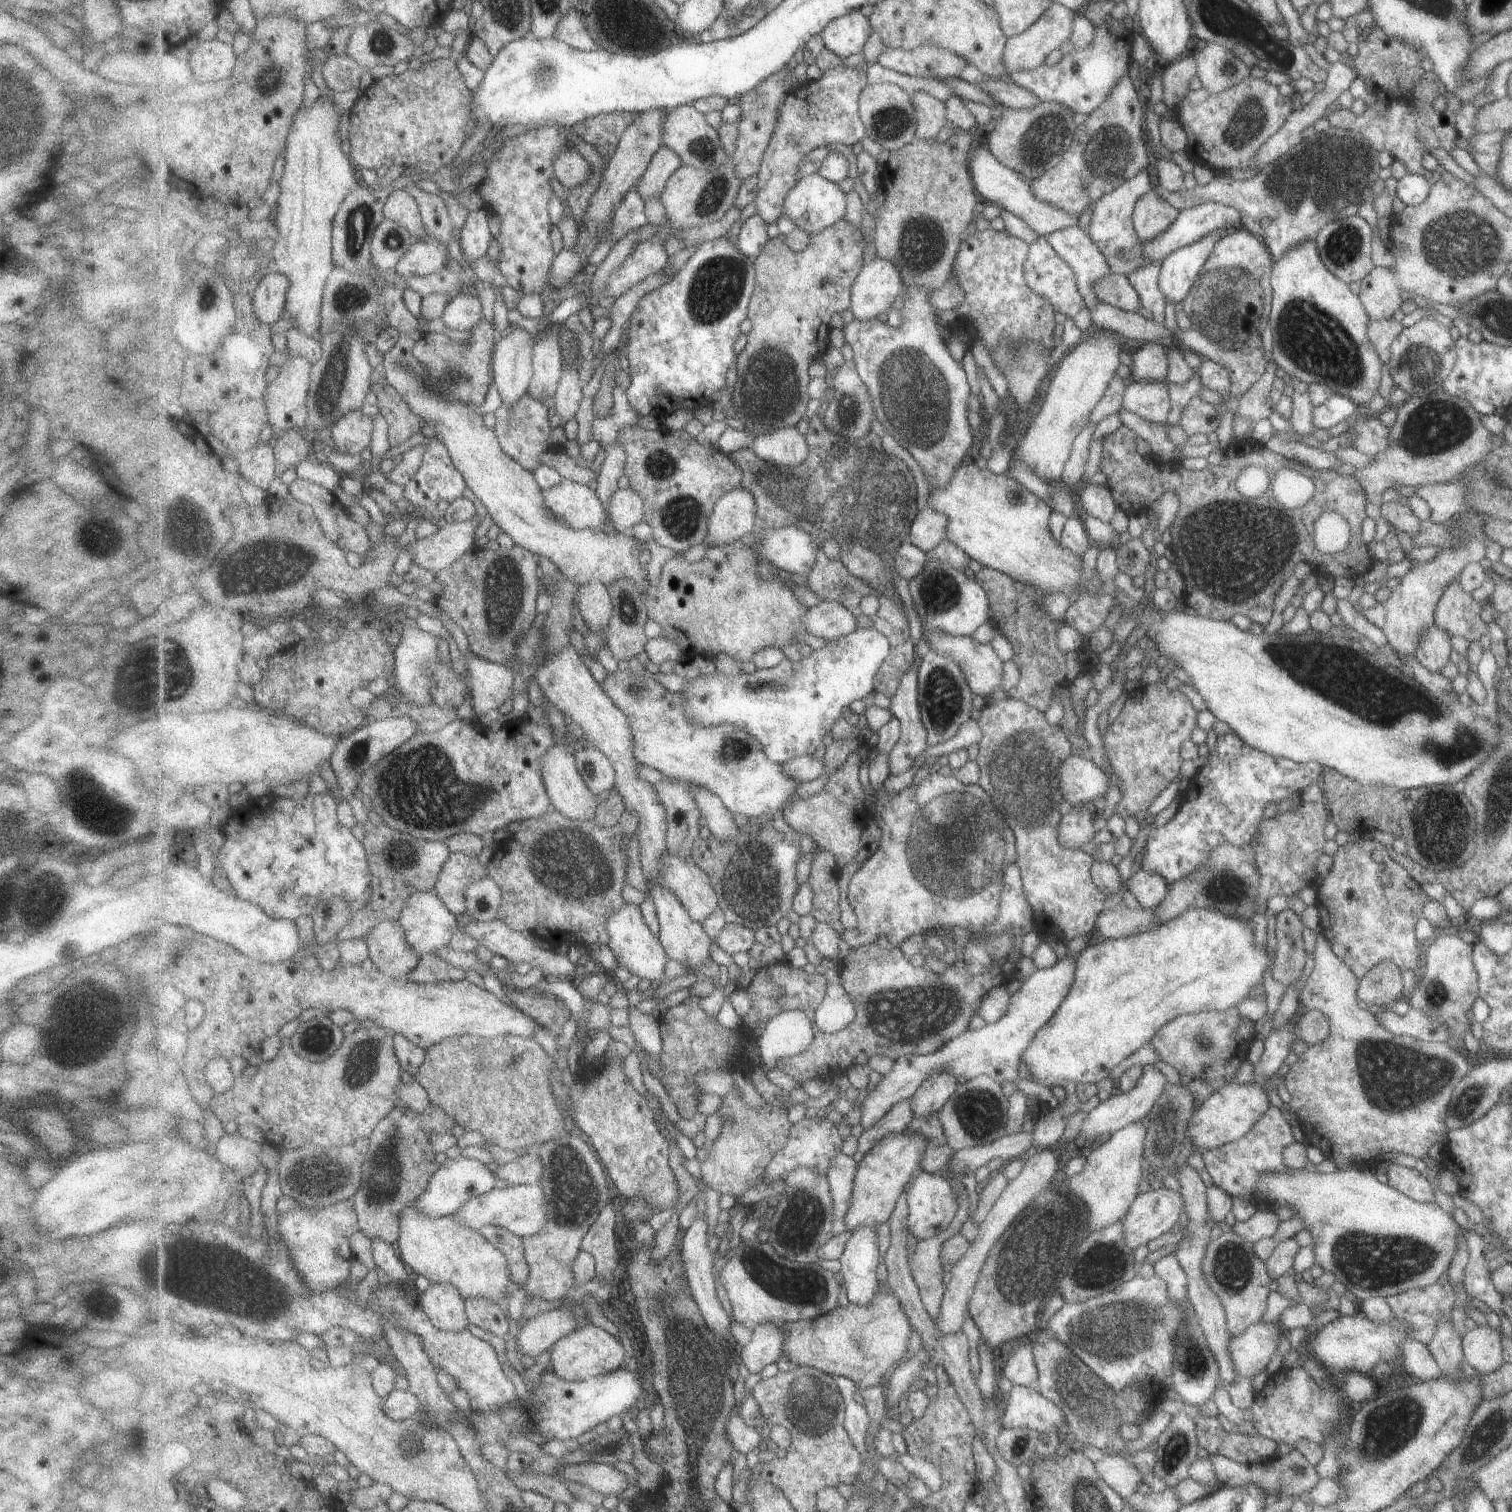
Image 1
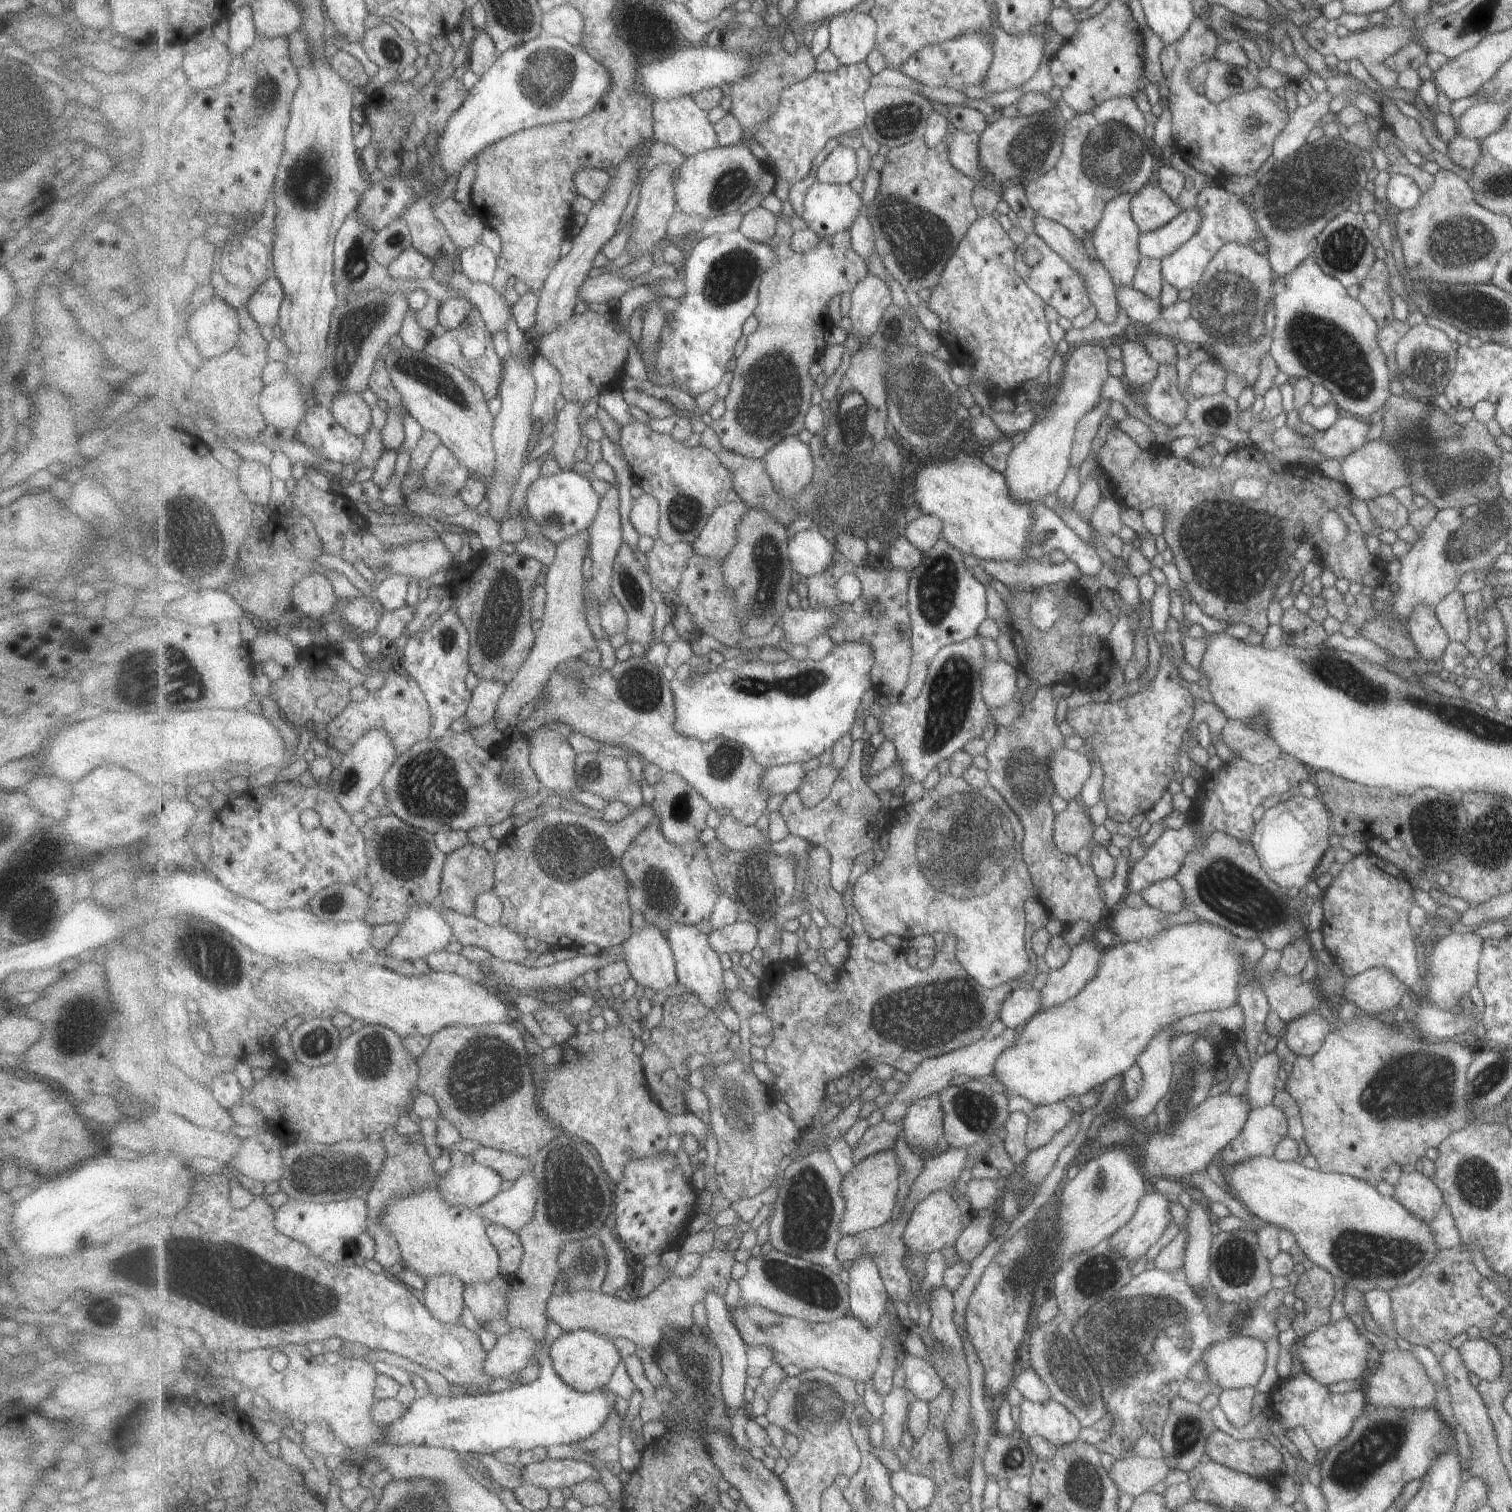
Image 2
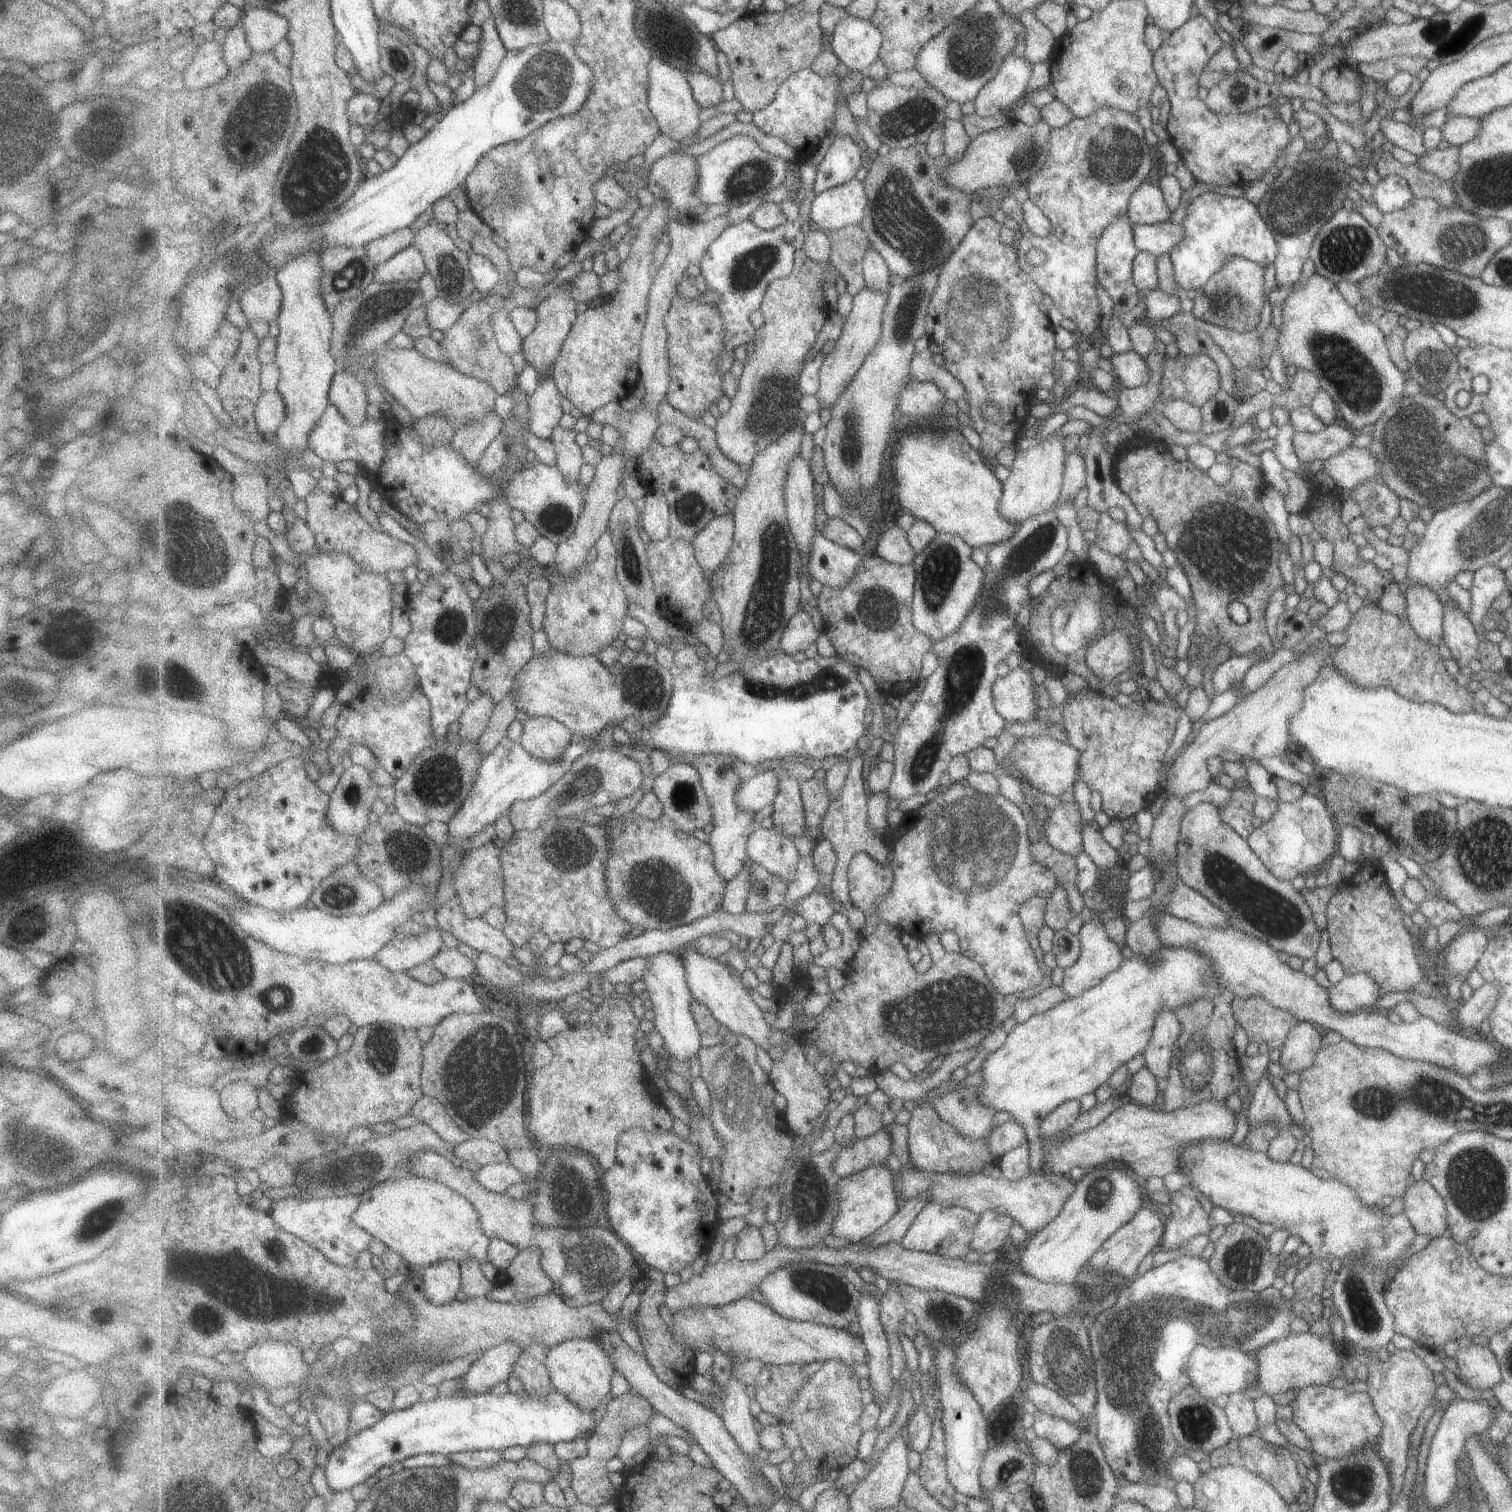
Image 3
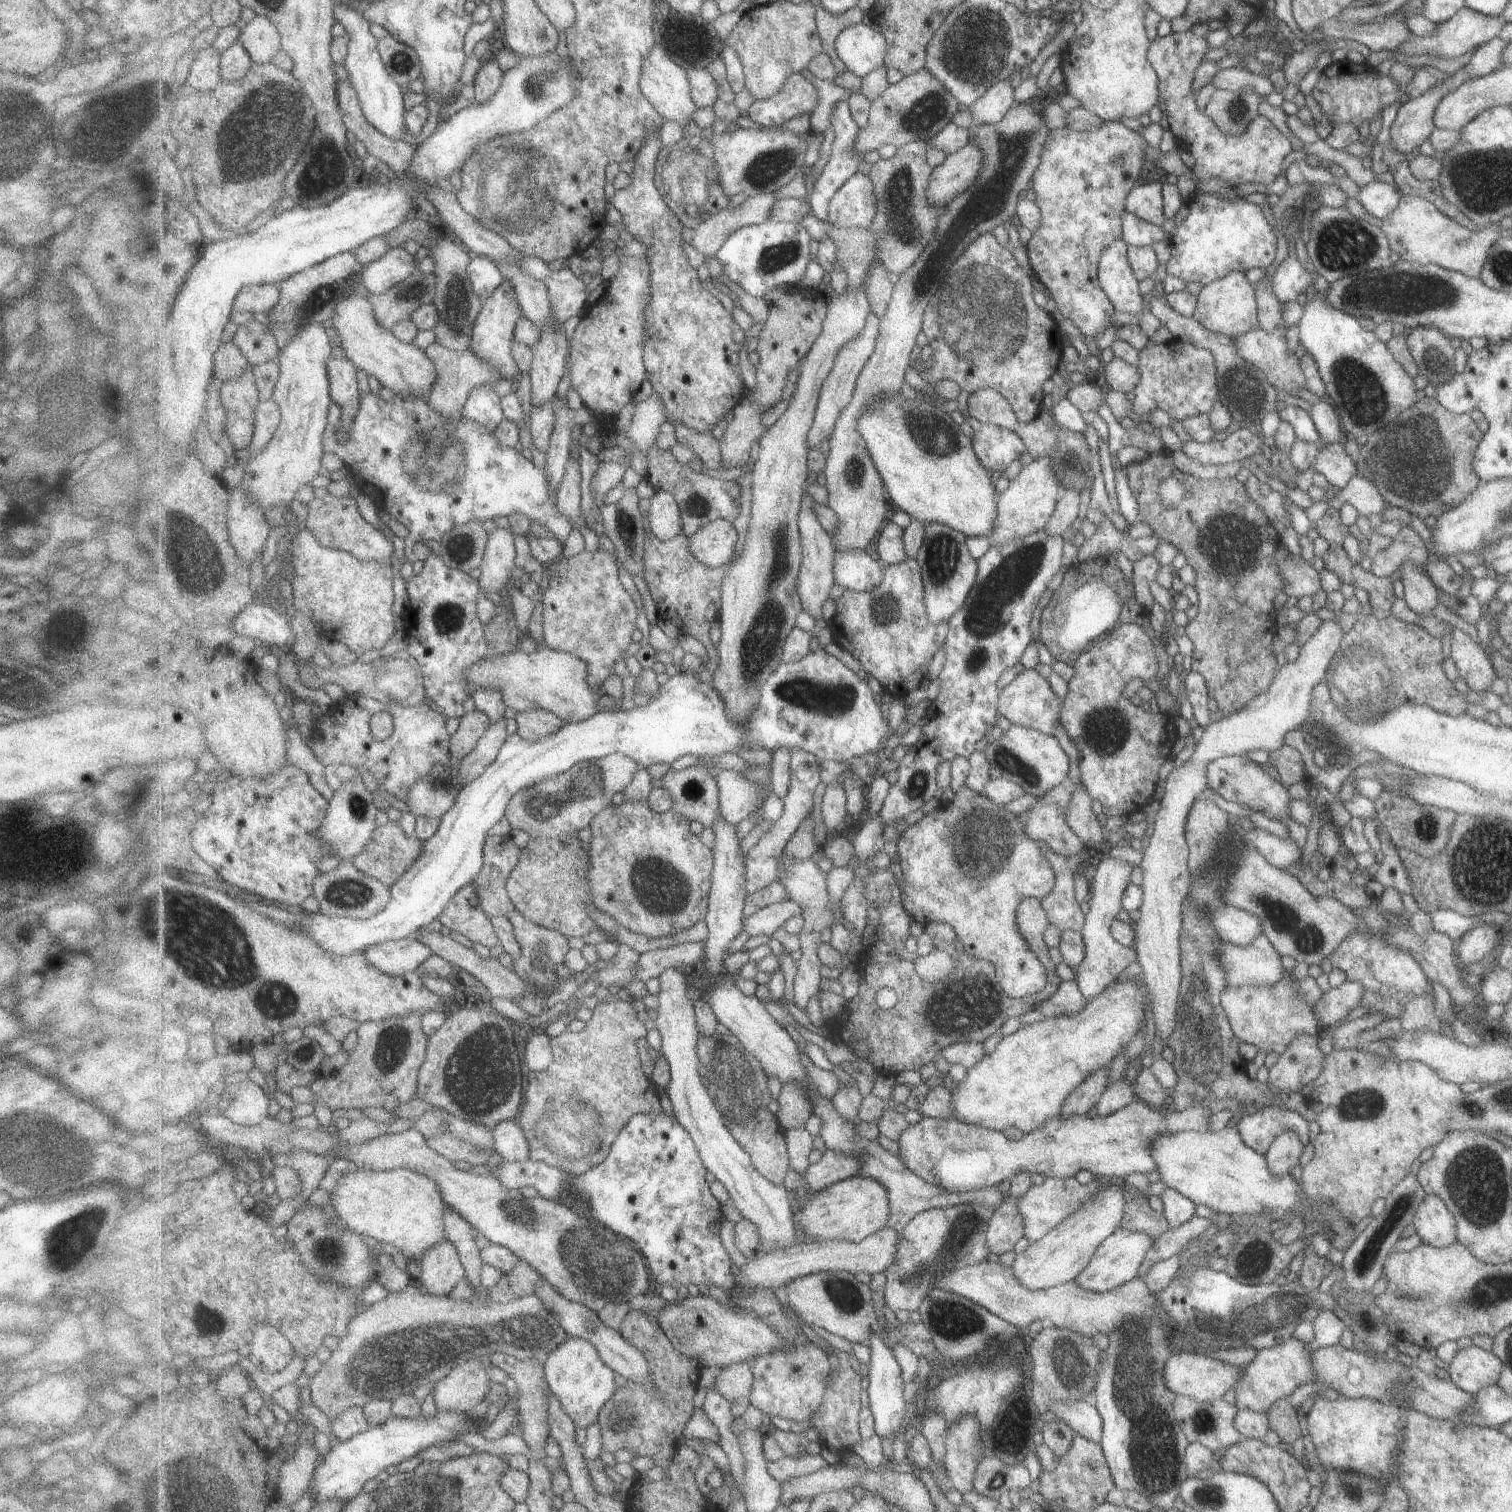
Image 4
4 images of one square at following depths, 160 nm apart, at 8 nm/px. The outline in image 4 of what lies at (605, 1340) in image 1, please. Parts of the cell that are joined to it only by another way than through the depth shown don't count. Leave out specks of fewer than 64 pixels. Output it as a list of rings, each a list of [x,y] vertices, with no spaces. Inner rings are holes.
[[[568,1337],[554,1348],[544,1362],[544,1378],[553,1394],[560,1398],[562,1407],[573,1419],[576,1428],[585,1429],[598,1422],[601,1410],[617,1392],[616,1371],[603,1361],[597,1347],[588,1340]]]

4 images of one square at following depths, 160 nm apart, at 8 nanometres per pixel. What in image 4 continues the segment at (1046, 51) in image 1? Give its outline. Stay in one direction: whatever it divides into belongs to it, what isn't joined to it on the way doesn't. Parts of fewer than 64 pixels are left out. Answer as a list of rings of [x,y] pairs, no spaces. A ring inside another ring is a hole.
[[[1009,79],[999,81],[969,106],[972,124],[988,125],[999,122],[1017,104],[1015,89],[1009,84]]]

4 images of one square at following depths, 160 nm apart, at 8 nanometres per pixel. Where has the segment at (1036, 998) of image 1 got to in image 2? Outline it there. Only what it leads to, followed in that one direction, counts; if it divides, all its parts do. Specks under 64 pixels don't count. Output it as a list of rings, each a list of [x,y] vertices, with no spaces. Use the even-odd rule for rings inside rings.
[[[1087,934],[1070,948],[1069,958],[1063,966],[1049,970],[1048,983],[1040,990],[1042,1000],[1040,1011],[1075,996],[1082,986],[1095,976],[1100,948]],[[1007,1027],[999,1036],[988,1035],[966,1047],[923,1061],[912,1073],[907,1074],[909,1078],[902,1083],[903,1087],[900,1092],[894,1094],[892,1101],[882,1108],[883,1118],[891,1122],[903,1121],[908,1109],[917,1099],[941,1092],[947,1084],[951,1084],[953,1075],[961,1074],[961,1076],[969,1076],[971,1079],[977,1079],[986,1074],[992,1075],[995,1061],[1002,1055],[1002,1052],[1010,1049],[1021,1029]]]

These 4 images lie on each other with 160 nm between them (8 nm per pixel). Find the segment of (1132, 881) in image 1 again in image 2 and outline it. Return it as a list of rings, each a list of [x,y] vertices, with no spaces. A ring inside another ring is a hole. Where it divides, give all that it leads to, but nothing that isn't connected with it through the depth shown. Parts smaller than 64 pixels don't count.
[[[1169,877],[1140,890],[1139,894],[1145,905],[1156,908],[1164,913],[1176,913],[1184,908],[1184,890]]]

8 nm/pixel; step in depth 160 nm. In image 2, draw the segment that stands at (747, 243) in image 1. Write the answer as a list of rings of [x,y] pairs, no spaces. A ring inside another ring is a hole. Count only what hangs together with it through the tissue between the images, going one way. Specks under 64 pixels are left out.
[[[757,207],[745,215],[739,229],[755,242],[769,243],[777,227],[778,217],[763,207]]]

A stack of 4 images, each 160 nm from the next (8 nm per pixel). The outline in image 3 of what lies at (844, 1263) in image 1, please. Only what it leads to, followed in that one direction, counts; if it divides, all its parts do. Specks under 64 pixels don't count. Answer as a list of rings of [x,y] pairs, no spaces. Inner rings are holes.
[[[863,1294],[858,1305],[862,1339],[868,1350],[870,1391],[883,1407],[889,1402],[896,1378],[892,1375],[890,1342],[880,1315],[880,1300]]]

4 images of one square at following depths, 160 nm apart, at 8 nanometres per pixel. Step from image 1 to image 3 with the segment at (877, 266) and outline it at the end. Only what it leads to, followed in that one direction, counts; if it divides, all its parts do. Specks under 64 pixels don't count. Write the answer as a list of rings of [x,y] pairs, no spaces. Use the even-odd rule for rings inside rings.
[[[865,288],[859,291],[853,297],[852,309],[846,318],[844,318],[844,328],[840,337],[836,340],[834,351],[831,354],[825,356],[821,367],[818,370],[818,376],[820,381],[820,386],[816,395],[821,401],[822,408],[827,406],[830,410],[832,406],[840,399],[840,396],[847,390],[849,383],[855,378],[856,372],[863,366],[865,359],[869,356],[869,353],[878,345],[879,339],[882,335],[882,320],[884,317],[884,312],[887,306],[888,293],[883,291],[874,291],[870,288]]]

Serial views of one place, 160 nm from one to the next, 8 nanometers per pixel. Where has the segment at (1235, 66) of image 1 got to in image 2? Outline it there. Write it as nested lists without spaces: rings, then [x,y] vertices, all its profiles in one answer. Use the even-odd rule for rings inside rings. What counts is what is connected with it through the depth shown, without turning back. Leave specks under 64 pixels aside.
[[[1214,58],[1205,63],[1208,71],[1202,84],[1203,95],[1209,102],[1218,103],[1259,86],[1257,79],[1245,67],[1228,65]]]

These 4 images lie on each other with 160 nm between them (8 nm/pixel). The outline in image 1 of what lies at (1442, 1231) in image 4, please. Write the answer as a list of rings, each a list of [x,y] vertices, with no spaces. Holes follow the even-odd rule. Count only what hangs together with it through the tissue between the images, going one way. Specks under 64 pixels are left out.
[[[1392,1163],[1388,1165],[1385,1176],[1387,1176],[1387,1185],[1401,1194],[1405,1194],[1407,1198],[1416,1202],[1434,1203],[1429,1182],[1417,1170]]]

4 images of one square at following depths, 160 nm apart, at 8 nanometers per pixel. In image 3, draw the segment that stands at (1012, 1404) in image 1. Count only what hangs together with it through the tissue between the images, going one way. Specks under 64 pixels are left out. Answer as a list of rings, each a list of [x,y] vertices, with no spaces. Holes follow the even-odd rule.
[[[1039,1410],[1033,1415],[1035,1421],[1032,1428],[1037,1436],[1052,1442],[1058,1451],[1067,1448],[1080,1436],[1081,1431],[1073,1423]]]

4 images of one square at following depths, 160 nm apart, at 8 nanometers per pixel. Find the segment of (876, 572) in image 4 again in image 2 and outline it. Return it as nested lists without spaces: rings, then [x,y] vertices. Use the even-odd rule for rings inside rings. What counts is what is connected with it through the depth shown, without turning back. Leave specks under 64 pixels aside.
[[[799,525],[797,532],[788,540],[792,569],[796,575],[810,577],[821,574],[834,563],[840,554],[819,528]]]

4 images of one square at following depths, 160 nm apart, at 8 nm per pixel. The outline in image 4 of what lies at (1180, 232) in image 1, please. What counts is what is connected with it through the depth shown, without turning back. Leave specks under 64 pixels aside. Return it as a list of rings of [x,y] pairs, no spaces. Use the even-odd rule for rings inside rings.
[[[1123,211],[1120,216],[1121,240],[1126,246],[1142,247],[1154,242],[1169,240],[1164,230],[1157,225],[1142,221],[1134,214]]]

